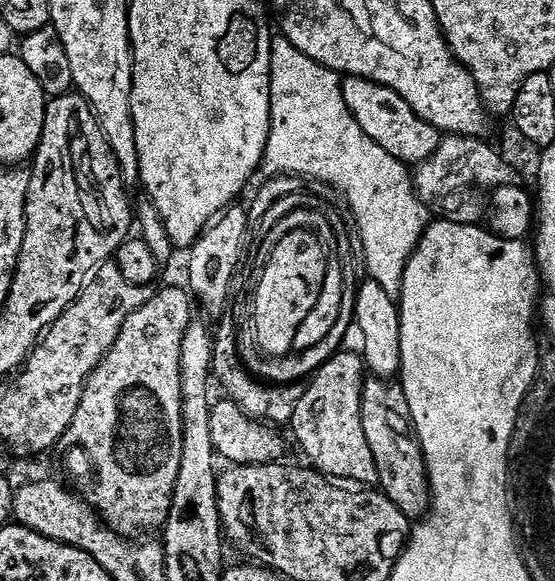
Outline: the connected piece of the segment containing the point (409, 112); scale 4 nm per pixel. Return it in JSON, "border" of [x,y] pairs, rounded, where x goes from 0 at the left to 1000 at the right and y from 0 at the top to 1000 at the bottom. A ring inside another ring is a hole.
{"border":[[[623,129],[616,138],[616,164],[623,184],[636,193],[652,225],[701,262],[712,274],[735,282],[753,282],[769,274],[791,251],[795,227],[755,200],[699,148],[681,146],[661,134]]]}

